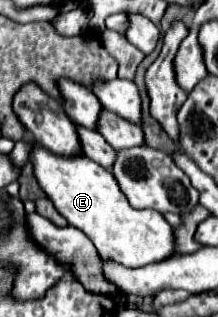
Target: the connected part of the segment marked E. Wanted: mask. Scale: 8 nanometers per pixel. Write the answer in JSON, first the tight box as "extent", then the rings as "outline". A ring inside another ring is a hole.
{"extent":[30,143,176,267],"outline":[[[36,143],[30,161],[40,187],[58,213],[68,221],[68,225],[74,225],[86,233],[104,259],[112,259],[124,267],[142,267],[146,263],[158,263],[176,255],[174,227],[162,213],[130,207],[126,195],[118,189],[118,181],[114,181],[114,175],[108,169],[96,165],[86,155],[60,157]]]}

